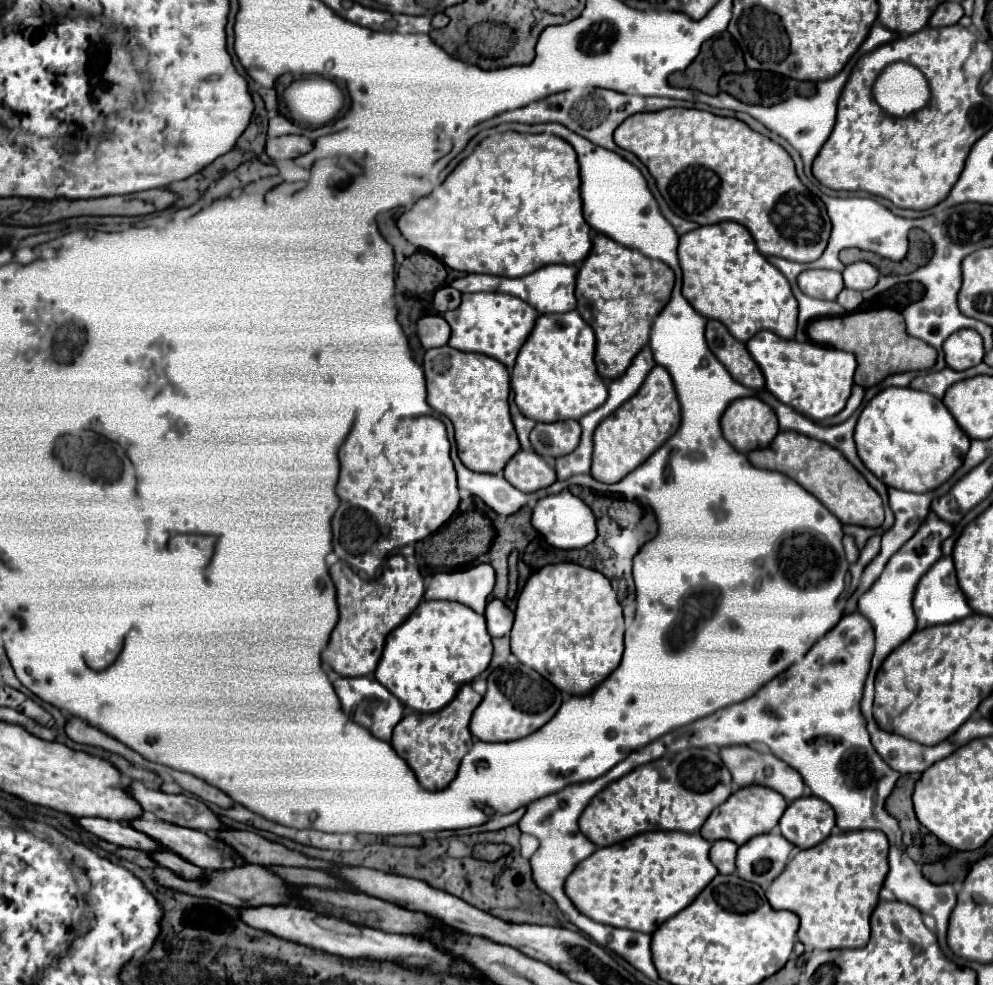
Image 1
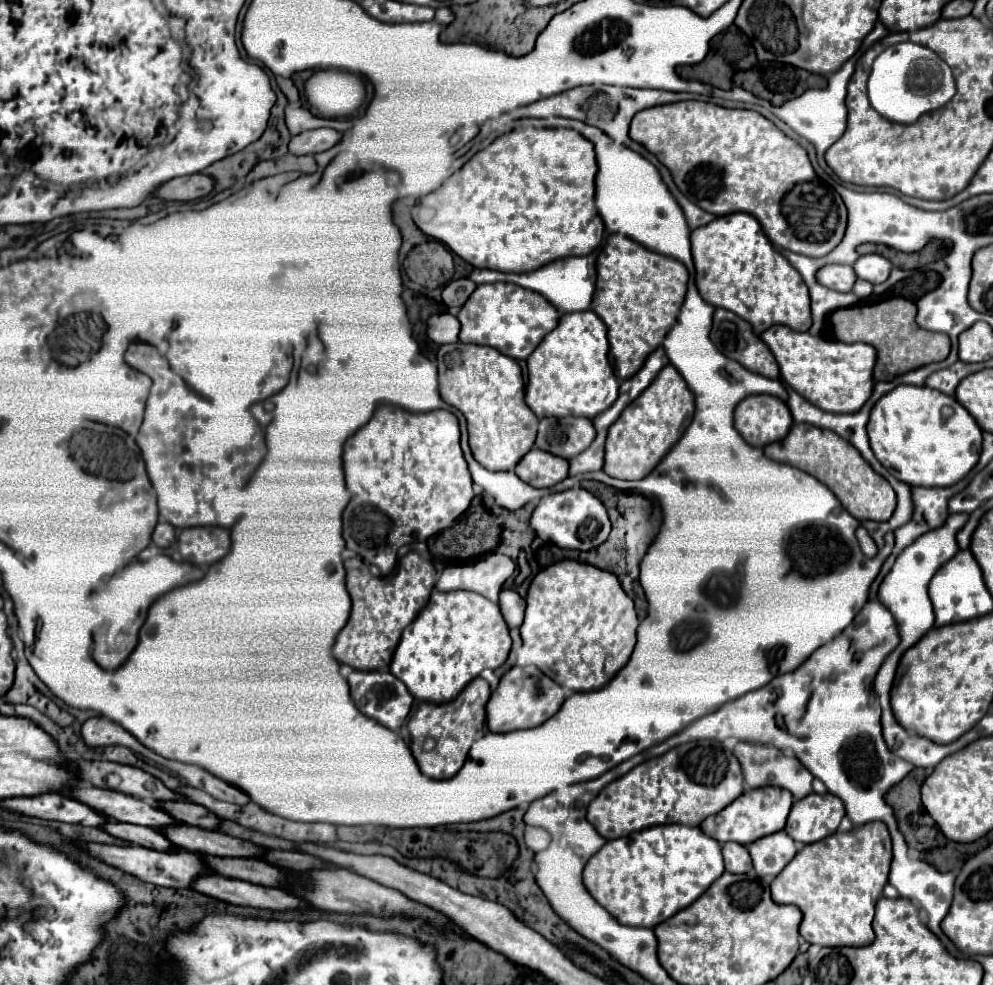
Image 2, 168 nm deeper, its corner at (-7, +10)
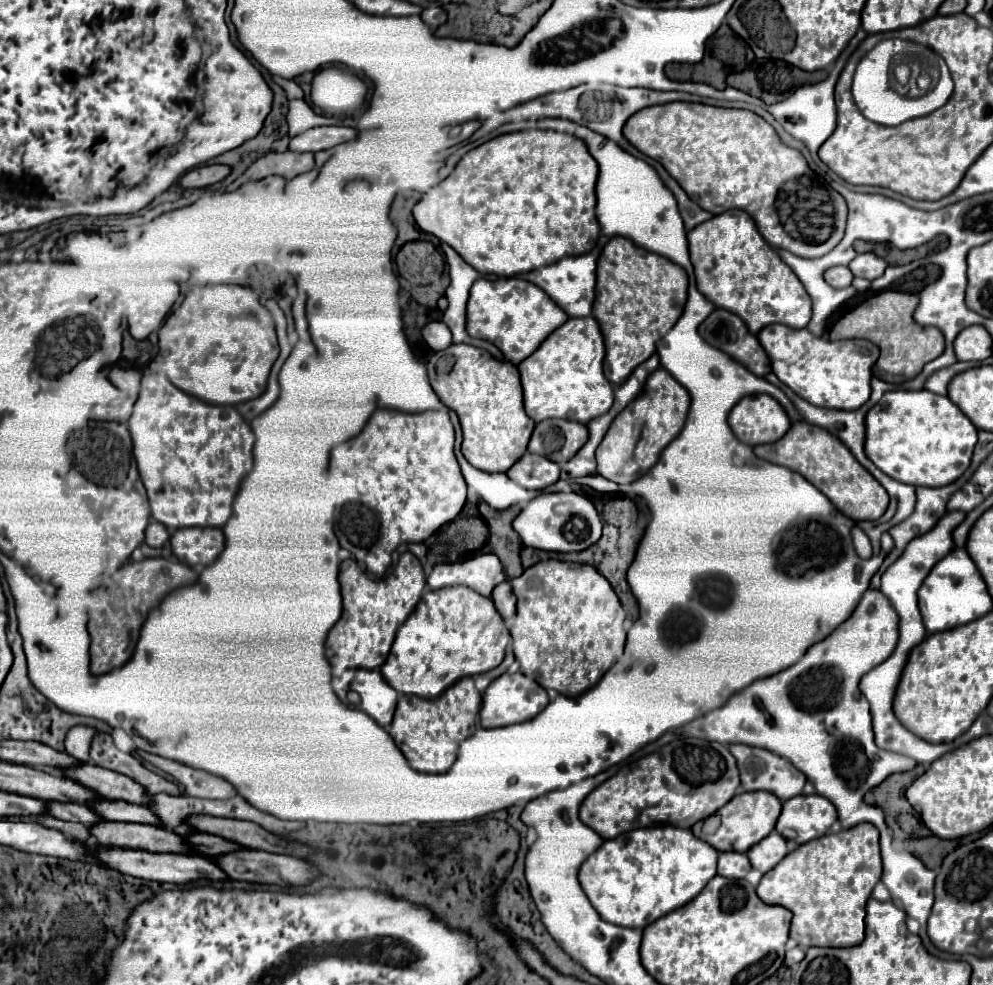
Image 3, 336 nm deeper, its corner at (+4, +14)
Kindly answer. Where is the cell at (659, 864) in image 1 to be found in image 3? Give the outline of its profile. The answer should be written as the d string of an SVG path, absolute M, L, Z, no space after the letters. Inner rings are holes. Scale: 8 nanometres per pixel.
M659 824L649 828L637 828L629 830L613 840L605 840L579 868L579 882L583 892L587 894L593 908L599 912L599 916L617 926L627 928L645 928L657 918L681 908L689 900L693 900L701 888L717 874L717 856L719 852L693 836L691 830Z

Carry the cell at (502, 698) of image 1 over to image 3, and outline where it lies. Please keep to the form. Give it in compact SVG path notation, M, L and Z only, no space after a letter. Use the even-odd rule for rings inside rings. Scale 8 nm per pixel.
M505 672L499 678L495 678L483 694L483 704L481 704L481 712L479 712L481 726L499 728L499 726L509 726L509 724L517 724L517 722L527 722L527 720L535 718L539 712L543 712L547 704L549 704L549 696L547 696L545 688L539 686L533 678L527 678L521 672L517 672L517 674Z

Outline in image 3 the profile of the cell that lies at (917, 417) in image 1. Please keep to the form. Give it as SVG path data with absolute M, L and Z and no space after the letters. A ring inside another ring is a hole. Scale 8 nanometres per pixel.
M891 390L865 416L867 458L887 476L911 486L945 486L969 466L977 428L947 398L929 390Z

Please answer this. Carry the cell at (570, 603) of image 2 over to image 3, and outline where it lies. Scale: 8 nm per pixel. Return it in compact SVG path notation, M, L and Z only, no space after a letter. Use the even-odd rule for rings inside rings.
M545 560L529 566L519 578L513 578L511 586L517 596L517 618L511 626L513 654L521 664L521 672L525 676L535 676L545 690L553 688L563 696L577 696L595 686L621 658L625 646L625 610L611 584L593 566Z

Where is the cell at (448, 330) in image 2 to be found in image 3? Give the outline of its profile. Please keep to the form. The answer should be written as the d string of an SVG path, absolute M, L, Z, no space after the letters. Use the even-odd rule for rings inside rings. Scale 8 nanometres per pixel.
M433 320L429 322L423 330L421 330L423 340L429 344L429 348L433 350L443 350L445 346L451 344L451 330L449 326L445 326L445 322L441 320Z

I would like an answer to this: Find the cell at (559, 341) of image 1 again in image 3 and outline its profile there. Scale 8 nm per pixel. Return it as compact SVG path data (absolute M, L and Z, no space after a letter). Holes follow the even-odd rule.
M591 316L569 318L555 328L541 346L517 368L523 384L523 404L531 420L567 418L581 424L605 414L613 404L613 384L603 374L605 346L597 320Z

